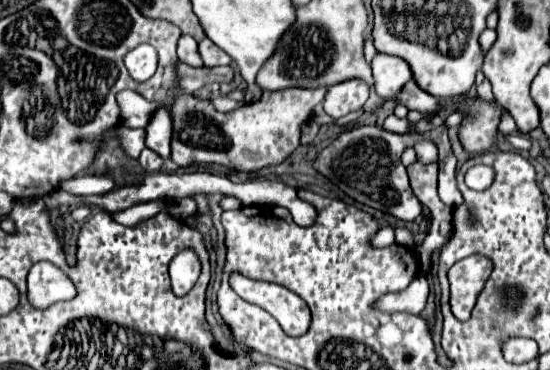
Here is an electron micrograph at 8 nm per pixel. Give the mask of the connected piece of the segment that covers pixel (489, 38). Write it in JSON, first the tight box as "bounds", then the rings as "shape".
{"bounds":[479,29,497,53],"shape":[[[485,29],[483,33],[481,33],[481,37],[479,37],[479,43],[481,43],[481,49],[487,53],[491,47],[493,47],[493,43],[497,41],[497,31],[495,29]]]}

